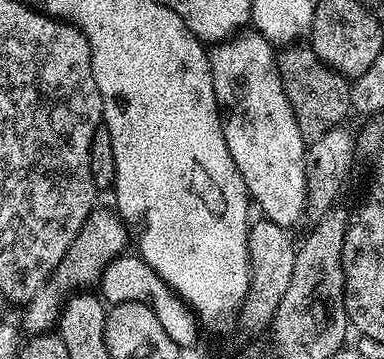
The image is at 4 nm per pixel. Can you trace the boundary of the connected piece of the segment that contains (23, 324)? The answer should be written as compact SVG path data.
M95 210L90 213L84 226L76 234L76 238L70 243L70 248L64 254L58 269L46 281L46 285L30 299L30 303L25 305L23 312L26 313L23 314L22 320L20 319L20 328L23 333L29 334L31 337L49 333L57 325L58 314L62 310L67 293L71 290L81 289L83 286L97 285L102 278L102 269L127 251L126 243L129 240L131 243L132 236L126 233L127 225L117 211L109 211Z

